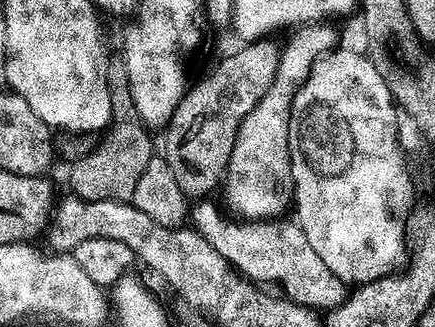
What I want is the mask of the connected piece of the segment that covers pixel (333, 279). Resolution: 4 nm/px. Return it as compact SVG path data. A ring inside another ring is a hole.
M211 200L200 201L191 212L191 220L194 229L198 231L203 238L217 249L217 252L224 256L228 263L233 266L240 274L250 278L257 284L271 284L267 282L279 282L284 290L286 297L295 303L301 303L314 310L332 310L340 305L347 297L346 283L339 277L333 275L321 256L317 255L313 246L306 239L304 230L298 223L283 222L287 220L231 220L235 222L225 222L224 216L220 210L211 203Z

